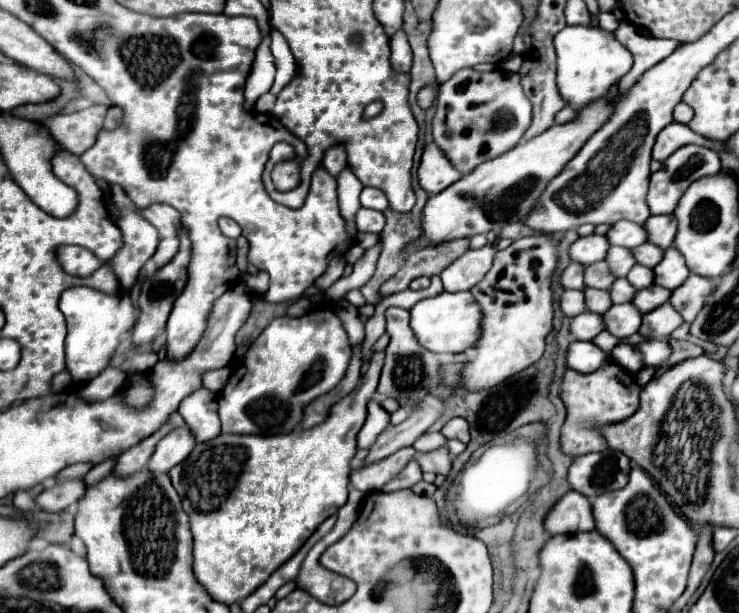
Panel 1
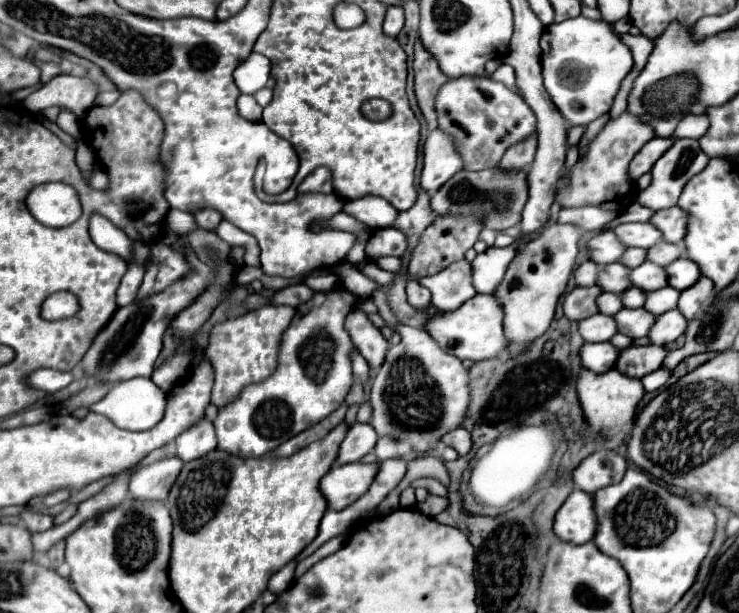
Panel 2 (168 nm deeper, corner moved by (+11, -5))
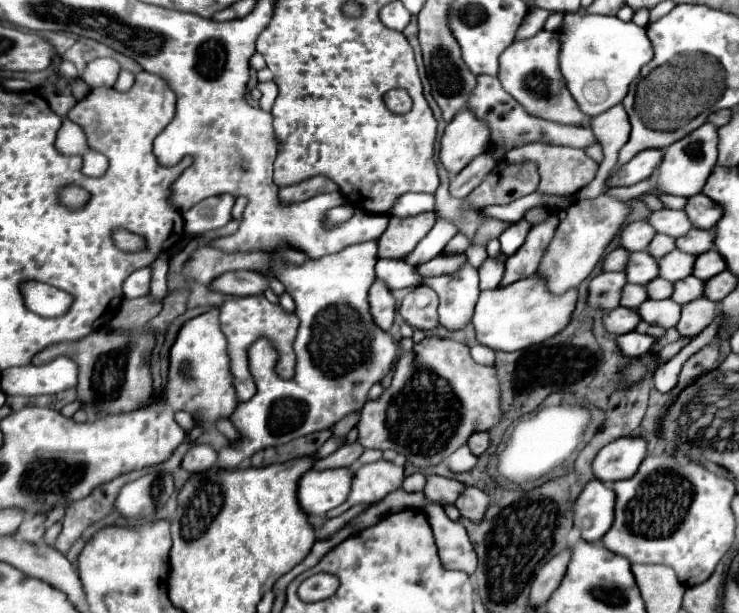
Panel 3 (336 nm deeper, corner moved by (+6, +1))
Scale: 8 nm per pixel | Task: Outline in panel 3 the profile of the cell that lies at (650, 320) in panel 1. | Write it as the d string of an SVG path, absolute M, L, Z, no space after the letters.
M699 297L681 307L681 317L679 317L675 329L683 337L697 337L713 321L717 311L719 309L717 309L715 301Z

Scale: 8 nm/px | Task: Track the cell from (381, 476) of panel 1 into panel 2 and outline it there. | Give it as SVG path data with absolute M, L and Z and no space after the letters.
M348 463L348 465L334 465L322 479L320 479L320 493L324 495L330 509L344 509L352 505L364 491L368 491L378 463Z

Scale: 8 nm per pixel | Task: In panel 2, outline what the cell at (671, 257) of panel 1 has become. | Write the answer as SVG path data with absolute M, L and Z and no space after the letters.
M682 257L676 263L670 263L666 267L666 271L668 271L670 285L676 287L676 289L680 289L680 291L692 287L692 283L696 283L702 277L700 267L692 259L686 259L686 257Z

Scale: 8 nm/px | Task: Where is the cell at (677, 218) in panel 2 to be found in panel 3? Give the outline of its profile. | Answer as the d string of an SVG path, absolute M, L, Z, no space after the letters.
M705 195L689 197L687 205L683 209L685 209L689 221L693 221L693 227L697 227L697 229L713 229L721 217L719 205L713 203Z

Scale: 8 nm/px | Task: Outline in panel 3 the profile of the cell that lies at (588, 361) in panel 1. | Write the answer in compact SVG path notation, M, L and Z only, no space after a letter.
M635 331L617 337L617 347L621 349L621 353L625 353L625 357L645 355L647 351L651 351L653 343L655 343L655 337L641 335L641 333L635 333Z

